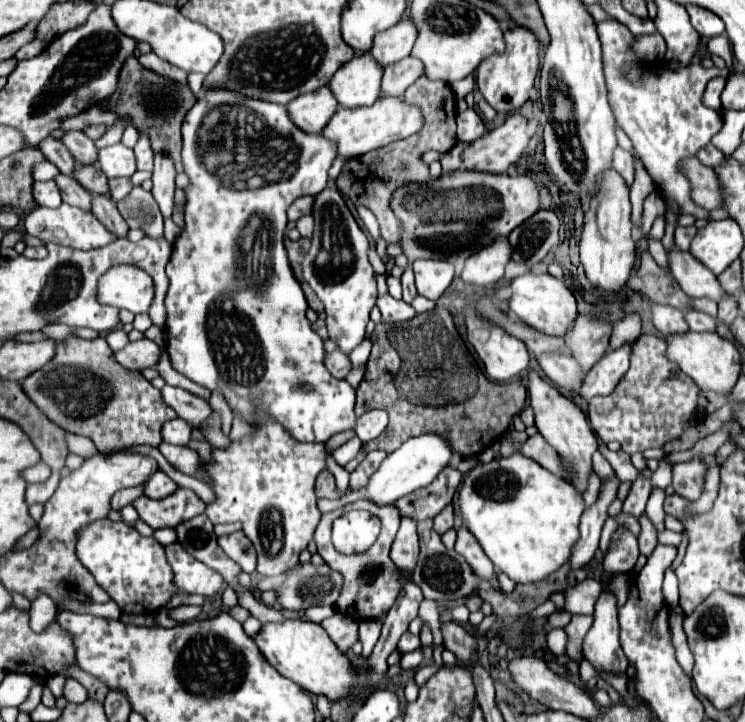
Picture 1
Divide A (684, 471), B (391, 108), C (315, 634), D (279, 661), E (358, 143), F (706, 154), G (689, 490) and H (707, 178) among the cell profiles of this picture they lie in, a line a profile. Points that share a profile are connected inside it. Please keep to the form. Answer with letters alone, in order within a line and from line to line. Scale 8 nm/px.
A G
B E
C D
F
H

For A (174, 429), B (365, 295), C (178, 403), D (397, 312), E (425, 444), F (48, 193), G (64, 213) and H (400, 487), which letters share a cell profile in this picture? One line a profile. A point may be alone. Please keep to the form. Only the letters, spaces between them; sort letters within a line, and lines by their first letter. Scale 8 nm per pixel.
A
B
C
D
E H
F
G

